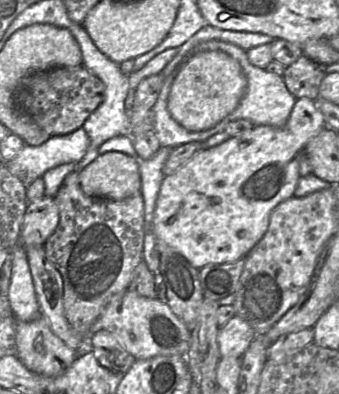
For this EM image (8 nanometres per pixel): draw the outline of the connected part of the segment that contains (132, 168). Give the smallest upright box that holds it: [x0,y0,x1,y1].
[79,151,141,200]

